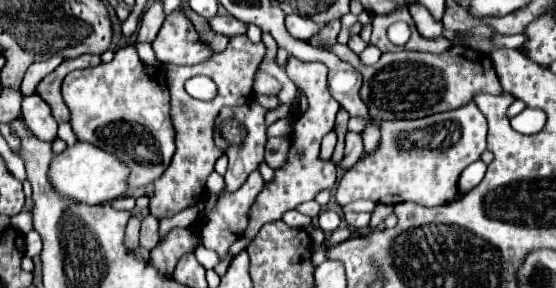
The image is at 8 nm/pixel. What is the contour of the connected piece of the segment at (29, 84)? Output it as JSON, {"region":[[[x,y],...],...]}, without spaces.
{"region":[[[52,56],[52,58],[48,58],[48,60],[34,62],[34,64],[28,68],[26,76],[24,76],[24,82],[22,82],[22,88],[20,88],[22,94],[24,94],[24,96],[34,94],[34,92],[36,92],[36,86],[40,84],[40,80],[42,80],[44,76],[48,76],[60,62],[62,62],[60,56]]]}

